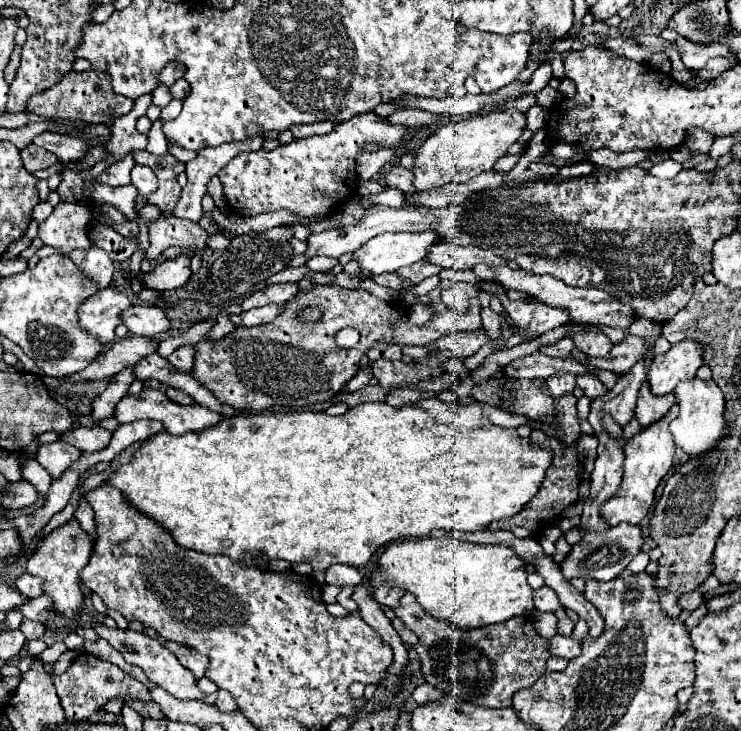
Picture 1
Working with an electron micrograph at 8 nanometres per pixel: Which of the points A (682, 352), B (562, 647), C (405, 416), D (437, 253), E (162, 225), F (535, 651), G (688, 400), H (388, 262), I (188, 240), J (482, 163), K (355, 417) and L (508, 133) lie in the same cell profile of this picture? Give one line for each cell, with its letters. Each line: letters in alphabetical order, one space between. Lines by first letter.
A
B
C K
D
E I
F
G
H
J L

